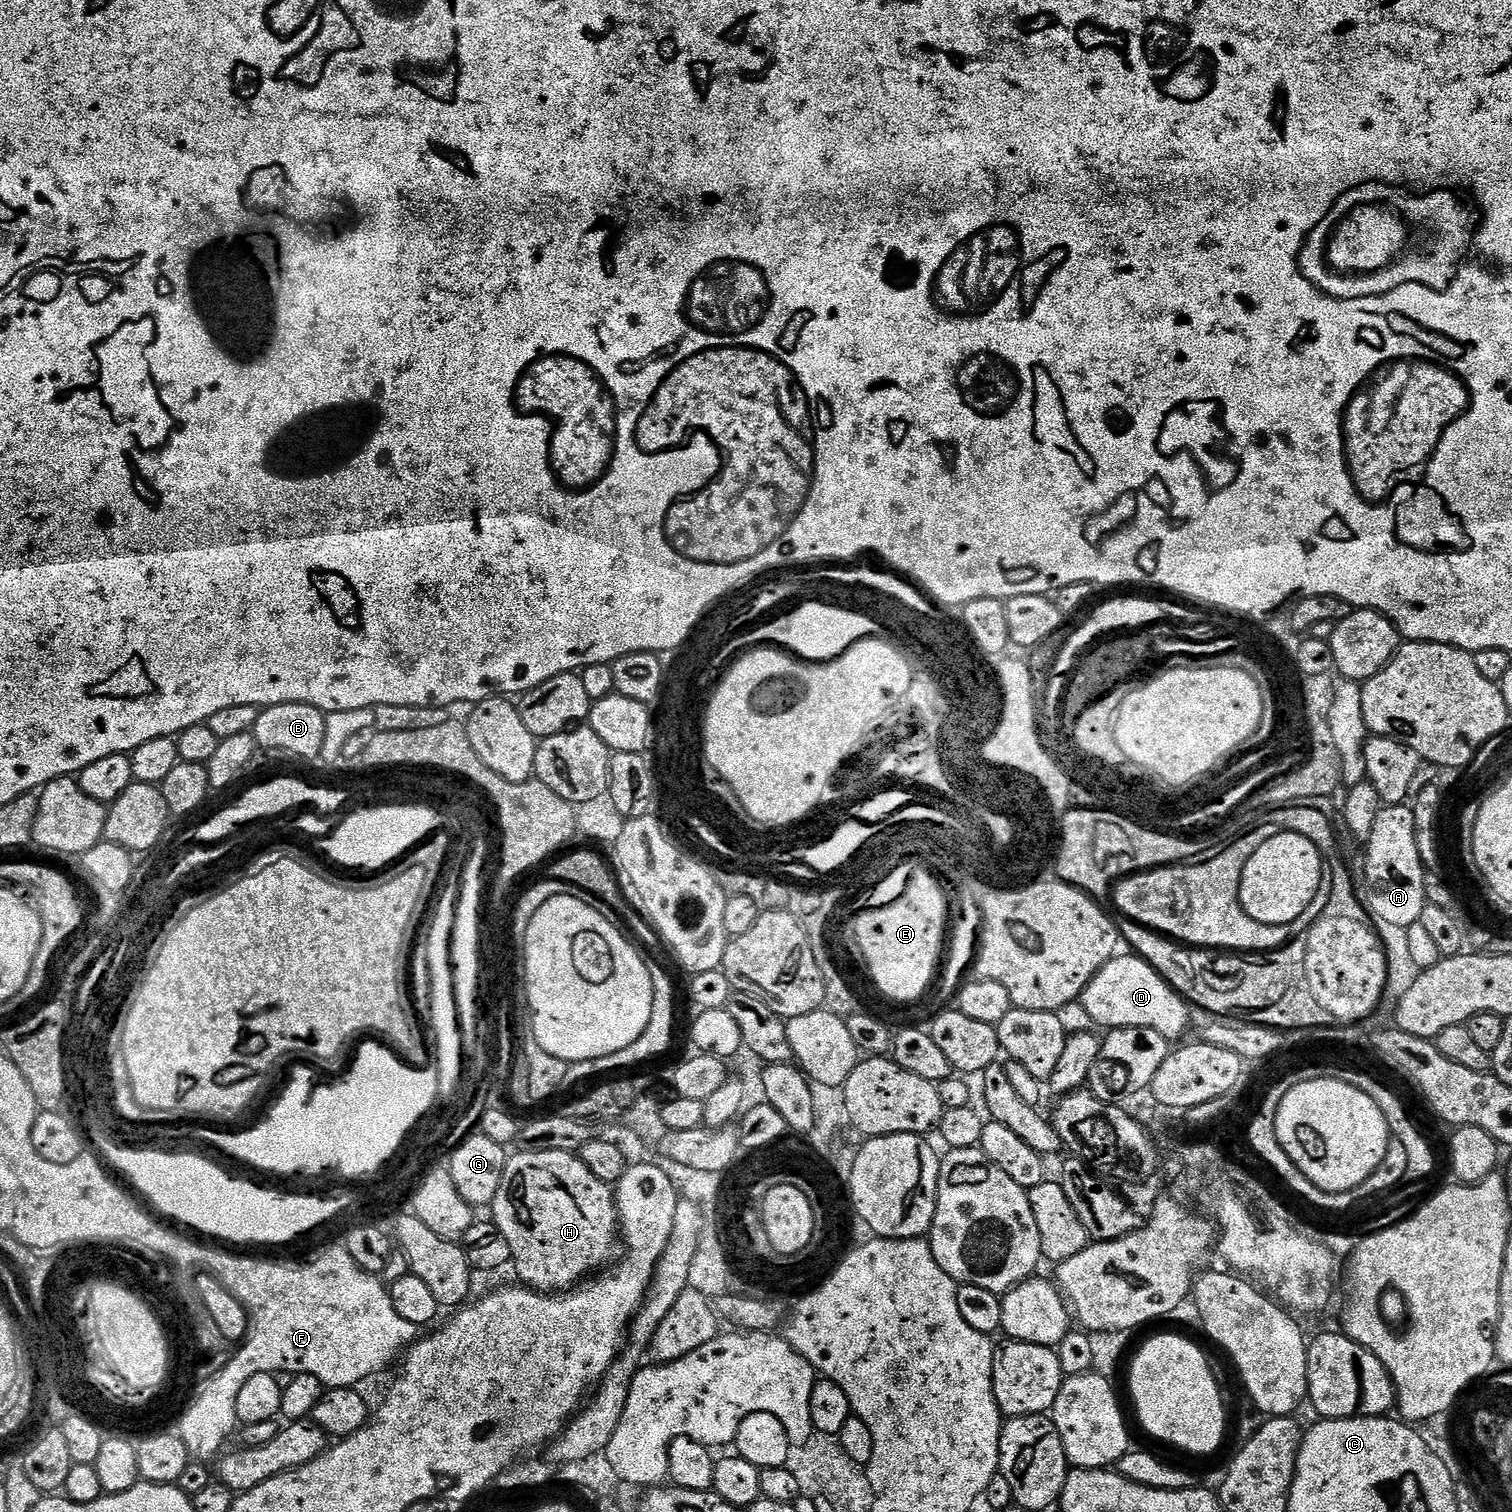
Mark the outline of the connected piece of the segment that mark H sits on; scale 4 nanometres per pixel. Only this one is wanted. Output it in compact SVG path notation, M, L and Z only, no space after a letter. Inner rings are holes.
M520 1150L516 1154L508 1157L508 1165L502 1174L502 1186L498 1186L498 1194L490 1206L491 1219L510 1246L511 1263L516 1266L521 1285L545 1294L566 1292L597 1270L613 1263L616 1244L618 1252L618 1217L613 1189L606 1182L594 1178L579 1155L558 1150Z

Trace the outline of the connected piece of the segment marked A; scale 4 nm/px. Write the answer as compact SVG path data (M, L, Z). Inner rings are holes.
M1407 803L1381 807L1364 848L1366 876L1362 883L1362 900L1375 919L1408 928L1419 924L1426 903L1423 878L1426 867L1419 856L1415 814Z

